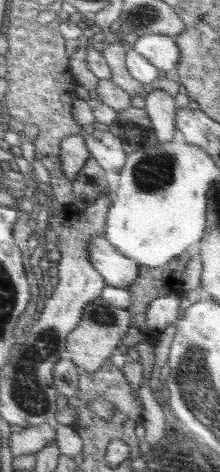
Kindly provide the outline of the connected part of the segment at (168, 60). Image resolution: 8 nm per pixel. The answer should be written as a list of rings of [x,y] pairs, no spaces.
[[[159,33],[139,37],[130,49],[142,54],[150,63],[166,72],[176,69],[181,57],[176,39]]]

